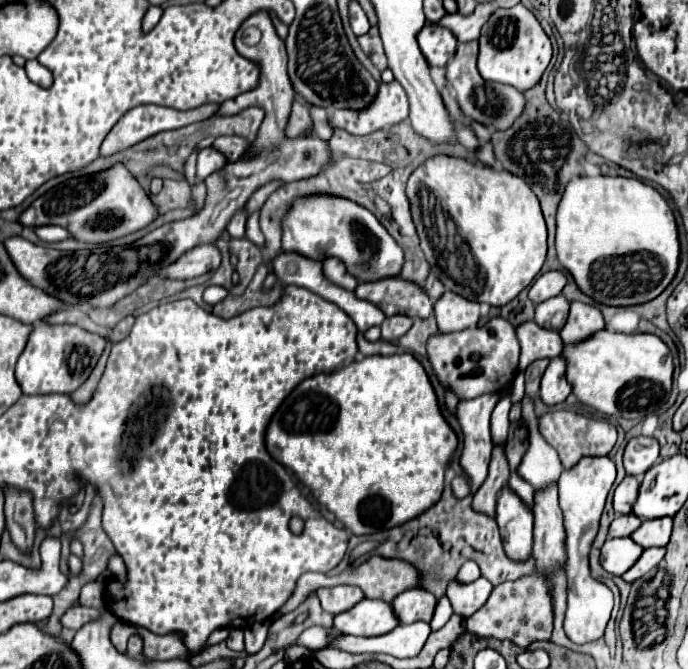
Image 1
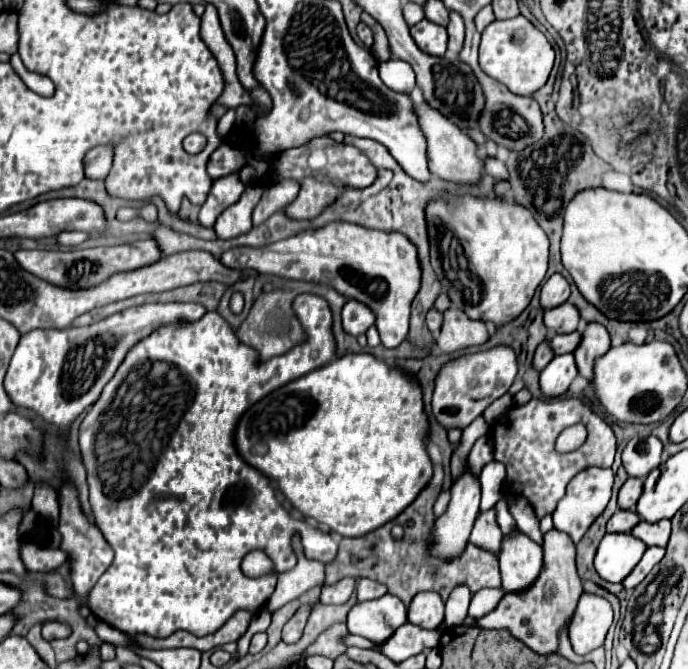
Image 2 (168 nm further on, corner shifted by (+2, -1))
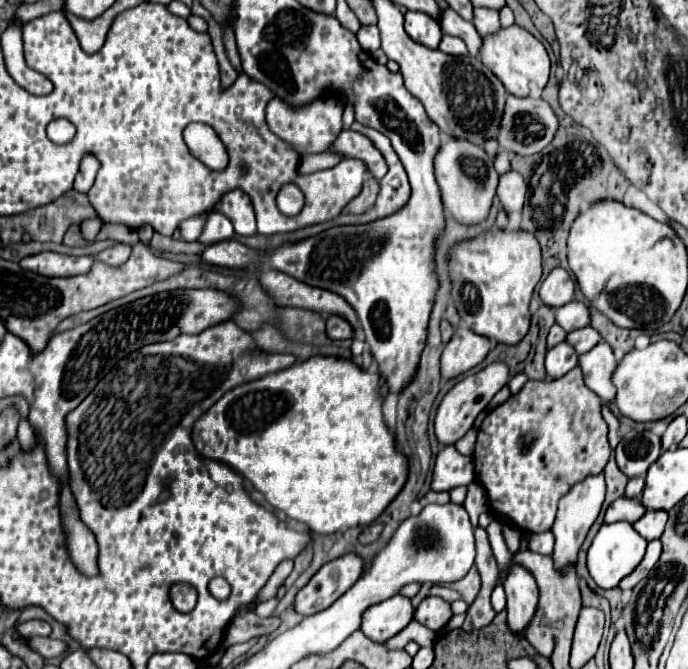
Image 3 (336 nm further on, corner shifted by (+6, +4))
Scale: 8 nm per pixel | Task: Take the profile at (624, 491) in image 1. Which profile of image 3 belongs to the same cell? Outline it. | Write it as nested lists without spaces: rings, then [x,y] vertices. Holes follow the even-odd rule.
[[[642,477],[630,479],[628,485],[626,485],[626,497],[628,497],[628,499],[640,499],[642,489],[644,489],[644,479],[642,479]]]

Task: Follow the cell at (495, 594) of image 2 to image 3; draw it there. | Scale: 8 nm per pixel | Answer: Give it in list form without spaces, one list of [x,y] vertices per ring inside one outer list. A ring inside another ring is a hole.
[[[498,583],[496,587],[494,587],[494,591],[492,591],[492,607],[494,607],[494,611],[496,613],[500,613],[504,607],[506,607],[506,597],[504,597],[504,587]]]

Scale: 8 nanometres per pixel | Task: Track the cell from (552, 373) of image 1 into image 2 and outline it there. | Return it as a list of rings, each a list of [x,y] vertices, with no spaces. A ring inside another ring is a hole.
[[[574,354],[554,356],[554,360],[540,372],[540,388],[546,396],[560,396],[578,376]]]

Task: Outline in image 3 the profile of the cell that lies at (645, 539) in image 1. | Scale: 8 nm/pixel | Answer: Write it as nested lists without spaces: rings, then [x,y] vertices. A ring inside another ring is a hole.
[[[646,511],[646,515],[644,515],[642,519],[638,519],[632,527],[634,527],[646,541],[652,541],[652,539],[660,539],[667,520],[667,511]]]

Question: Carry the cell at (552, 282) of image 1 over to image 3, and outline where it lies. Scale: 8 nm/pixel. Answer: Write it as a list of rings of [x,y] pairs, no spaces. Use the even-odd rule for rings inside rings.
[[[556,267],[540,285],[540,299],[548,307],[560,307],[568,303],[572,301],[572,295],[574,295],[574,281],[562,267]]]

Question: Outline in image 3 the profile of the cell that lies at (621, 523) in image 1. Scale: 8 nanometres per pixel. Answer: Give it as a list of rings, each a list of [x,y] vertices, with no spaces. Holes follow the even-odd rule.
[[[622,497],[622,499],[616,499],[616,501],[606,509],[604,523],[616,523],[616,521],[634,523],[634,521],[638,521],[638,517],[642,517],[644,513],[646,513],[646,509],[642,507],[640,501]]]

